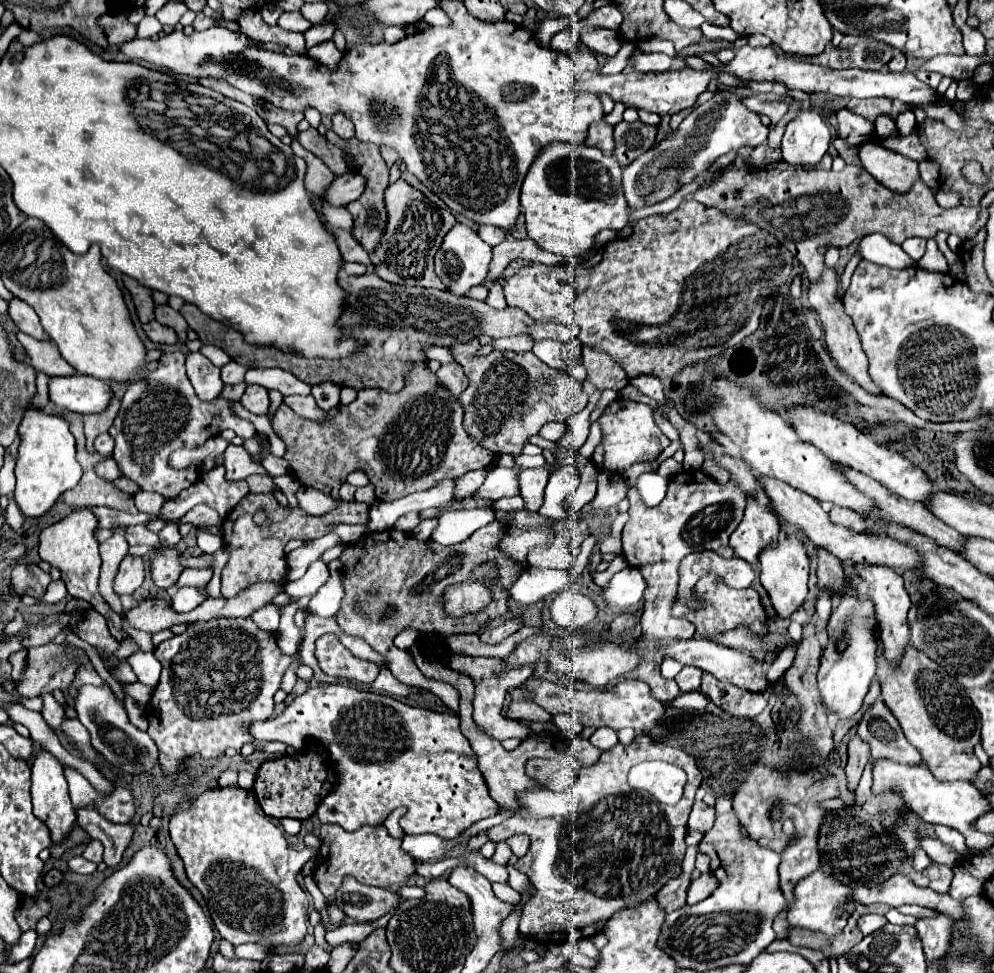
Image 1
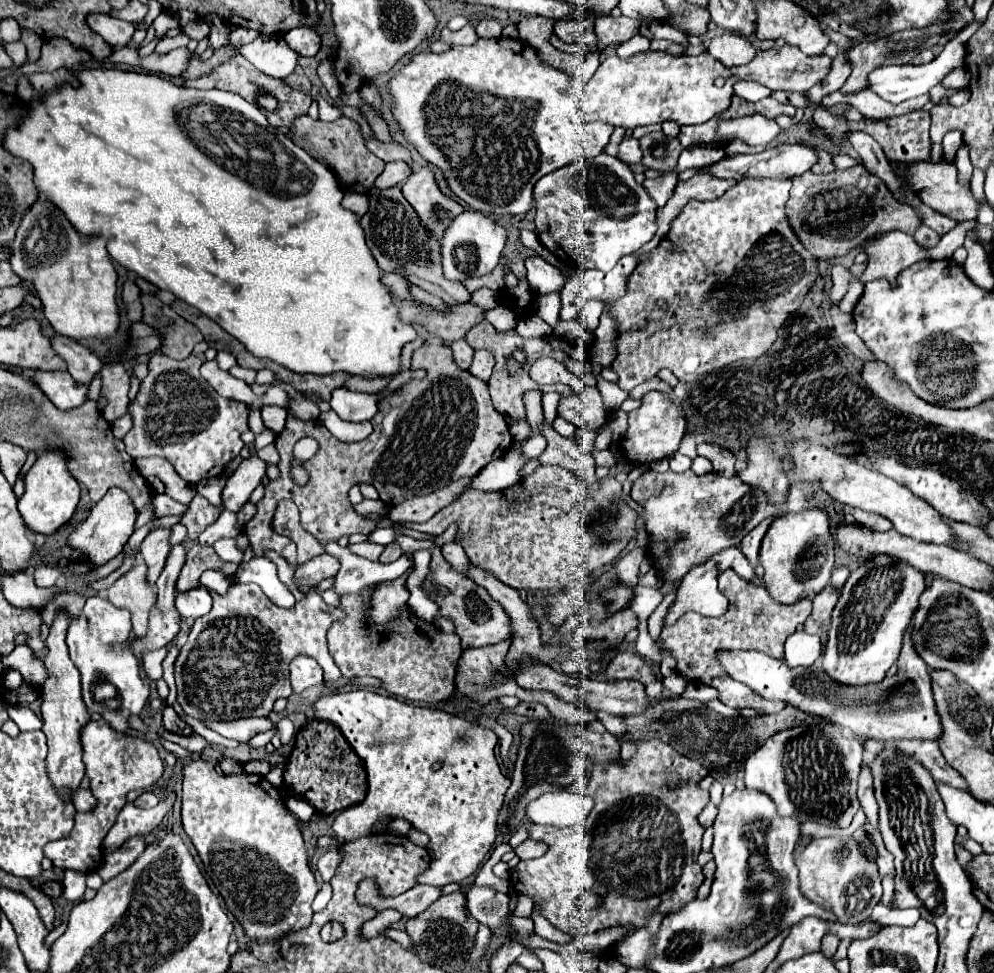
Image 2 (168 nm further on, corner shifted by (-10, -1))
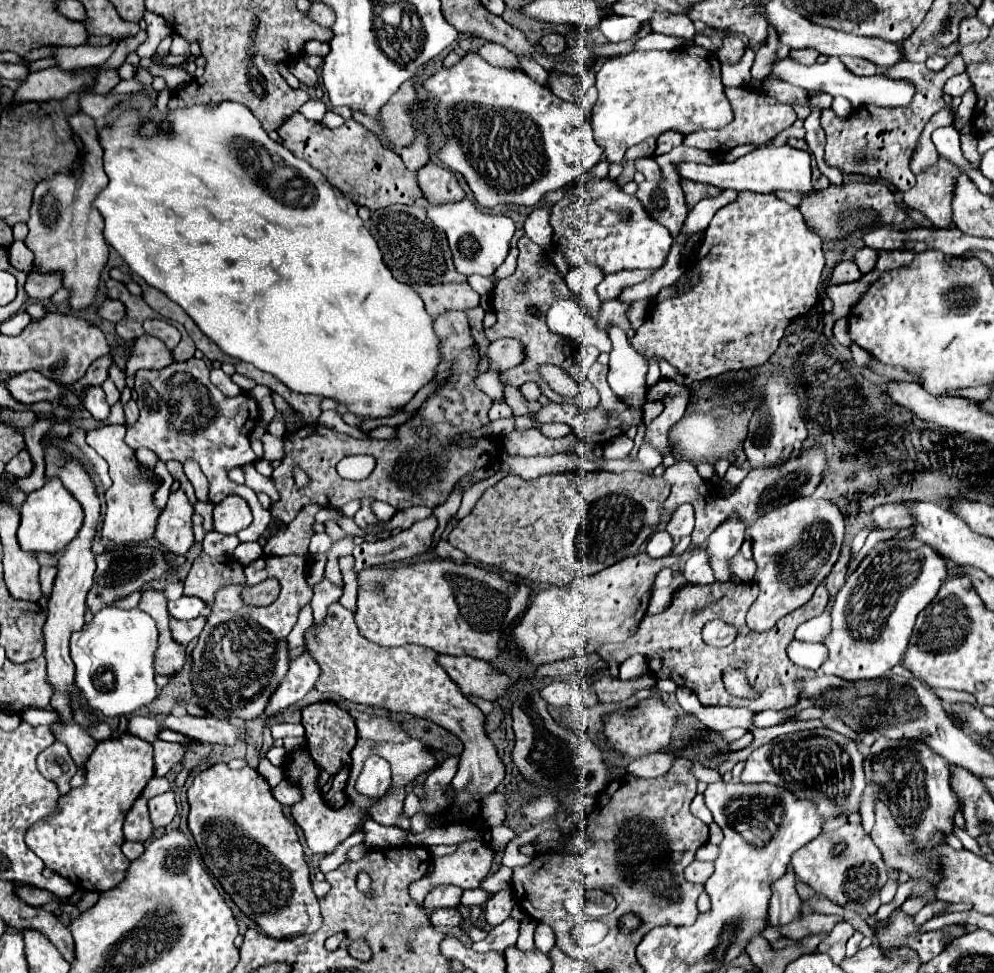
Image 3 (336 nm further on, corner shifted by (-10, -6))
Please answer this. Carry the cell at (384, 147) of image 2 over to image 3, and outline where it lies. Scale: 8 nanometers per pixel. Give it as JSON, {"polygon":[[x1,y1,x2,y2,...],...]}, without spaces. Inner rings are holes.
{"polygon":[[412,80,404,82,392,98,382,106,380,118,372,118,364,112,352,112,352,118,366,126,370,132,374,132,380,140,386,140,392,148,400,150,414,142,414,136,418,134,412,120,412,106,414,106,416,94,412,88]]}

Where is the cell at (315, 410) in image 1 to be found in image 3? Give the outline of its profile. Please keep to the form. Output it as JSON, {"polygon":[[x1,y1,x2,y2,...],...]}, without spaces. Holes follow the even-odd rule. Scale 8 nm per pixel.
{"polygon":[[212,370,210,372,210,382,224,394,224,396,240,396,242,394,242,388,236,386,232,382,230,376,226,376,222,370]]}

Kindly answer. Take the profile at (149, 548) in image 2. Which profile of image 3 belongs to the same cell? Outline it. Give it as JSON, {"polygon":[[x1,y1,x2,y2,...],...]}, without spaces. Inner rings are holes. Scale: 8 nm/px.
{"polygon":[[182,490,170,494,166,508,158,516,154,538,174,556,182,556,194,544,192,536,192,504]]}

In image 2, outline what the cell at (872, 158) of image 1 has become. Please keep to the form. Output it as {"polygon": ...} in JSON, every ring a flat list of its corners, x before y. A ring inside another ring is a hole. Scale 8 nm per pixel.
{"polygon":[[926,161,926,163,914,163,910,167,898,167,896,163,892,163,892,167,896,169,896,173,906,177,906,183,910,189,916,191,916,195,922,199,922,203,926,203,928,207,932,207,934,211,962,223,962,221,976,221,978,217,978,199,972,195,970,189,970,181,968,183,960,183,958,181,958,173,956,173,956,165,954,163,946,163,946,161]]}

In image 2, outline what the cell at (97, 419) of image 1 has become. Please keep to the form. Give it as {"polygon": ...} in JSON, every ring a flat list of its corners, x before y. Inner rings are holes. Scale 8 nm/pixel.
{"polygon":[[108,363,102,367,102,395,106,395,108,405,102,409,102,415,108,423,118,419,128,409,128,389,130,389,130,375,124,371,122,363]]}

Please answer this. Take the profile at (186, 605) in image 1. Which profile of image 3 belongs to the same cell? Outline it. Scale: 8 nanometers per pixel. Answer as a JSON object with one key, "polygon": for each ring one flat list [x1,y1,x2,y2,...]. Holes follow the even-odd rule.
{"polygon":[[180,596,174,602,168,602,168,612,170,616,178,618,178,620,192,620,202,616,206,610,206,604,194,596]]}

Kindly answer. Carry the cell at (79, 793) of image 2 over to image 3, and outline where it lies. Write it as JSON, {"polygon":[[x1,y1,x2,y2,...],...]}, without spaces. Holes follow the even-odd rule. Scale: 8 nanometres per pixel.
{"polygon":[[54,742,38,756,38,770,52,782,56,782,60,796,66,796,70,792,70,778,76,774,78,766,72,764,70,754,66,752,64,744]]}

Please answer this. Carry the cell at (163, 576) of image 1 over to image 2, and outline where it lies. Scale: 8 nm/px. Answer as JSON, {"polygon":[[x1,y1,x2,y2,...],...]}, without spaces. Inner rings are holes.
{"polygon":[[194,545,188,549,186,553,186,561,184,561,184,567,182,567,182,573,178,577,178,591,190,591,190,589,196,589,200,587,200,575,208,569,214,569,214,571,220,571,224,575,234,575,238,565,236,563,226,563,222,561,214,547,204,547,204,545]]}

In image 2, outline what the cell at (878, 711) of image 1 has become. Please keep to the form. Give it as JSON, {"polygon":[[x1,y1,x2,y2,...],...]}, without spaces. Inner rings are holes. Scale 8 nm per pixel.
{"polygon":[[894,741,896,749,916,755,916,759,930,769,932,777,936,781,942,781,954,789,962,789,966,793,970,793,970,789,966,787,966,781,962,779,962,775,958,775,958,771,954,771,954,767,950,767,938,747,938,743,932,741]]}

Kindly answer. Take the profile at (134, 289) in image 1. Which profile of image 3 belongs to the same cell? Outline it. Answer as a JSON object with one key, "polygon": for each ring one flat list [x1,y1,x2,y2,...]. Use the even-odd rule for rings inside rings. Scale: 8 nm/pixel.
{"polygon":[[106,300,104,306,100,308,100,316,110,320,110,322,122,322,126,320,126,306,120,300]]}

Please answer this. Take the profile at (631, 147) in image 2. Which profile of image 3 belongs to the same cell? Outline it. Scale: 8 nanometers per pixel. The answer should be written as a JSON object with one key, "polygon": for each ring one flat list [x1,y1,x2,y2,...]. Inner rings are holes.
{"polygon":[[644,156,636,160,636,170,646,176,646,180,662,180,660,178,660,168,652,156]]}

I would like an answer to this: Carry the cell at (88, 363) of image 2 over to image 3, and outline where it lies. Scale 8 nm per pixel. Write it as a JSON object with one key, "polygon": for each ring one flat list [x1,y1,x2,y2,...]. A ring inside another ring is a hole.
{"polygon":[[90,386,84,390,84,408,96,418,96,420,104,420,110,412,110,406,106,404,106,396,104,390,100,386]]}

